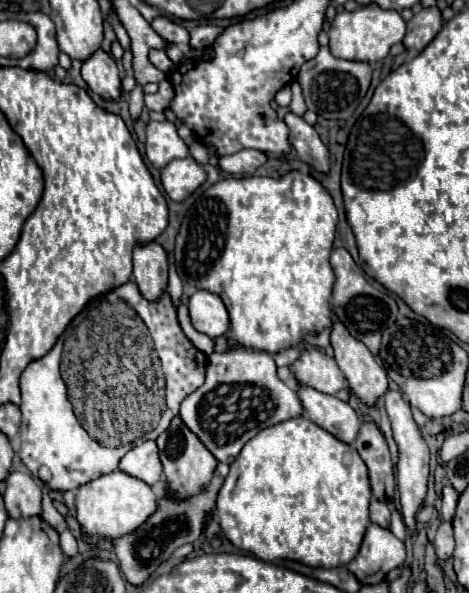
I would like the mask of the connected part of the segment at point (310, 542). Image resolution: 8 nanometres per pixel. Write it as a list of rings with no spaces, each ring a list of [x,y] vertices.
[[[301,415],[267,427],[245,443],[231,463],[229,475],[217,497],[215,513],[225,537],[235,547],[249,551],[263,561],[291,559],[311,567],[341,567],[357,555],[365,529],[371,523],[371,497],[367,465],[357,449]]]

